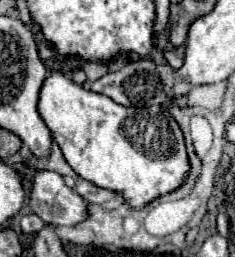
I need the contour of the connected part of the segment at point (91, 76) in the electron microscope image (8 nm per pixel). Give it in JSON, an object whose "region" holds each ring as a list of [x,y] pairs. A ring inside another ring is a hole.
{"region":[[[87,62],[83,70],[85,70],[85,74],[87,74],[87,80],[93,82],[93,80],[101,78],[101,76],[107,72],[107,66],[105,66],[103,62]]]}

